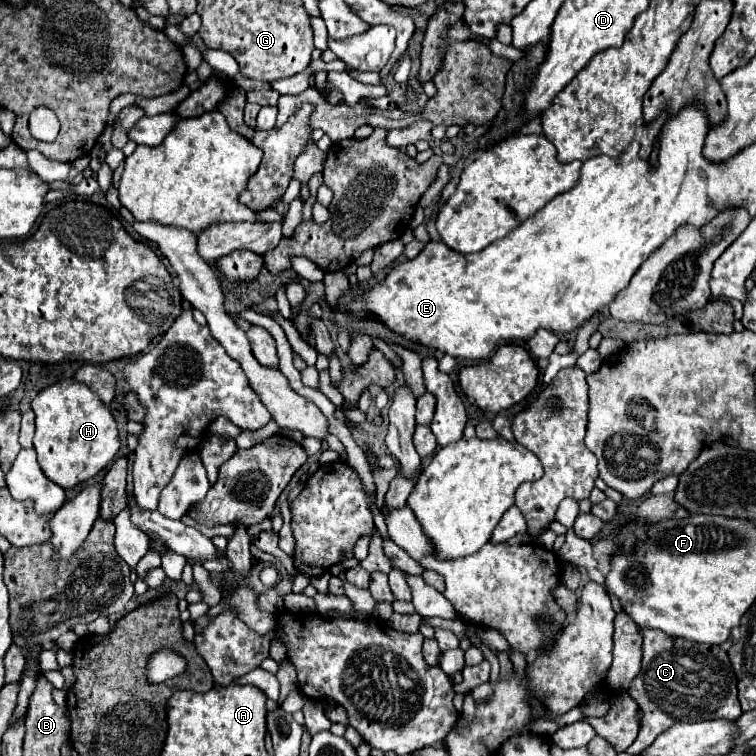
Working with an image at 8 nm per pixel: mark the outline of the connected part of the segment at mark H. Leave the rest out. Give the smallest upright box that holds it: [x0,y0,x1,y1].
[32,379,120,489]

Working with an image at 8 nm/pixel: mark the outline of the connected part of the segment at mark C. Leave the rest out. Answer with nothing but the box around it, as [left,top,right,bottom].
[626,631,742,755]

